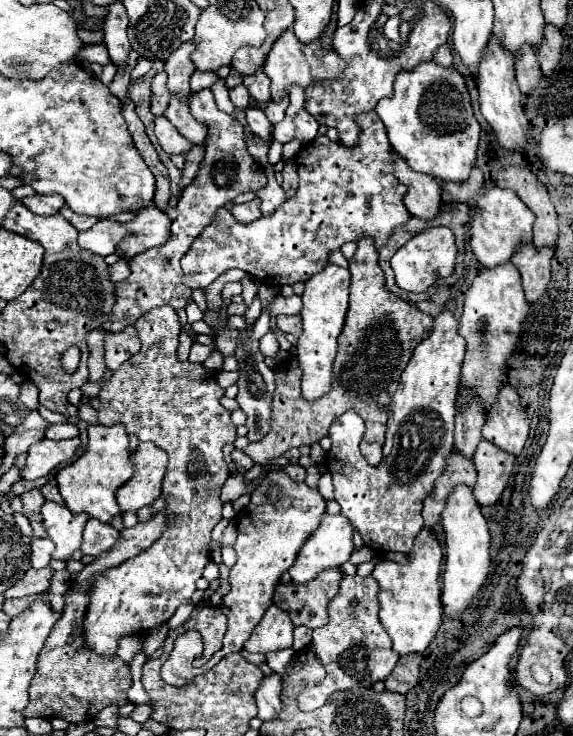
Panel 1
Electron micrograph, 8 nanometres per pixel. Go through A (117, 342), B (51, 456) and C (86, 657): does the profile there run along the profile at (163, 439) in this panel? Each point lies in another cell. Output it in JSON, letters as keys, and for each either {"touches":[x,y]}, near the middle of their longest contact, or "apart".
{"A":{"touches":[134,353]},"B":"apart","C":{"touches":[102,573]}}

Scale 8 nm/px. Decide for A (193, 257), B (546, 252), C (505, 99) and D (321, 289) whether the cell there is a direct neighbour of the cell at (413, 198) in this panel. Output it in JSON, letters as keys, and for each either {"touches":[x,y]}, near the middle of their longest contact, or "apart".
{"A":{"touches":[400,182]},"B":"apart","C":"apart","D":"apart"}

